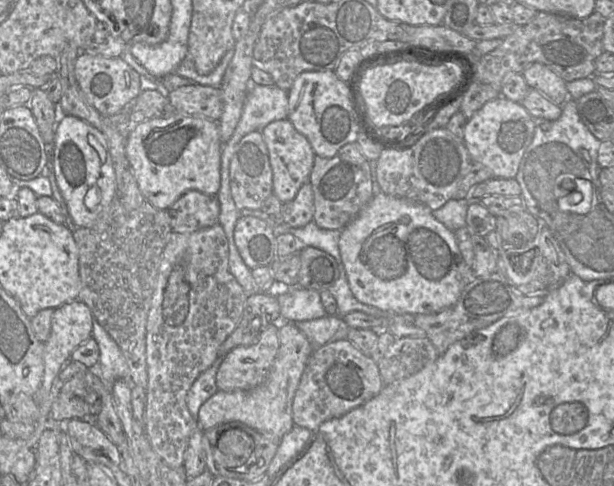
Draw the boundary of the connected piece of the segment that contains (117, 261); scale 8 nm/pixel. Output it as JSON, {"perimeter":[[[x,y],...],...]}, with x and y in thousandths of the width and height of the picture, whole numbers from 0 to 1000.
{"perimeter":[[[116,99],[93,119],[94,140],[90,150],[94,154],[101,173],[101,198],[93,212],[93,218],[98,230],[130,243],[155,259],[169,276],[182,323],[189,360],[191,391],[181,420],[163,440],[148,465],[124,469],[119,475],[121,494],[129,519],[129,566],[132,578],[132,591],[124,619],[130,619],[143,630],[155,660],[173,679],[200,726],[212,763],[208,788],[212,790],[215,805],[217,856],[231,872],[236,895],[239,897],[248,924],[274,959],[298,965],[300,938],[308,918],[311,897],[321,887],[327,887],[329,895],[332,889],[332,885],[324,877],[321,862],[311,852],[305,837],[305,809],[322,774],[345,753],[353,735],[355,718],[389,669],[396,652],[404,605],[373,558],[373,500],[363,469],[357,461],[316,477],[283,477],[279,461],[279,447],[272,430],[251,426],[231,401],[205,321],[204,305],[208,276],[205,257],[195,255],[187,247],[182,247],[179,239],[173,239],[160,230],[143,212],[135,189],[127,177],[121,154],[121,132],[125,117],[134,109],[142,109],[142,103]]]}

